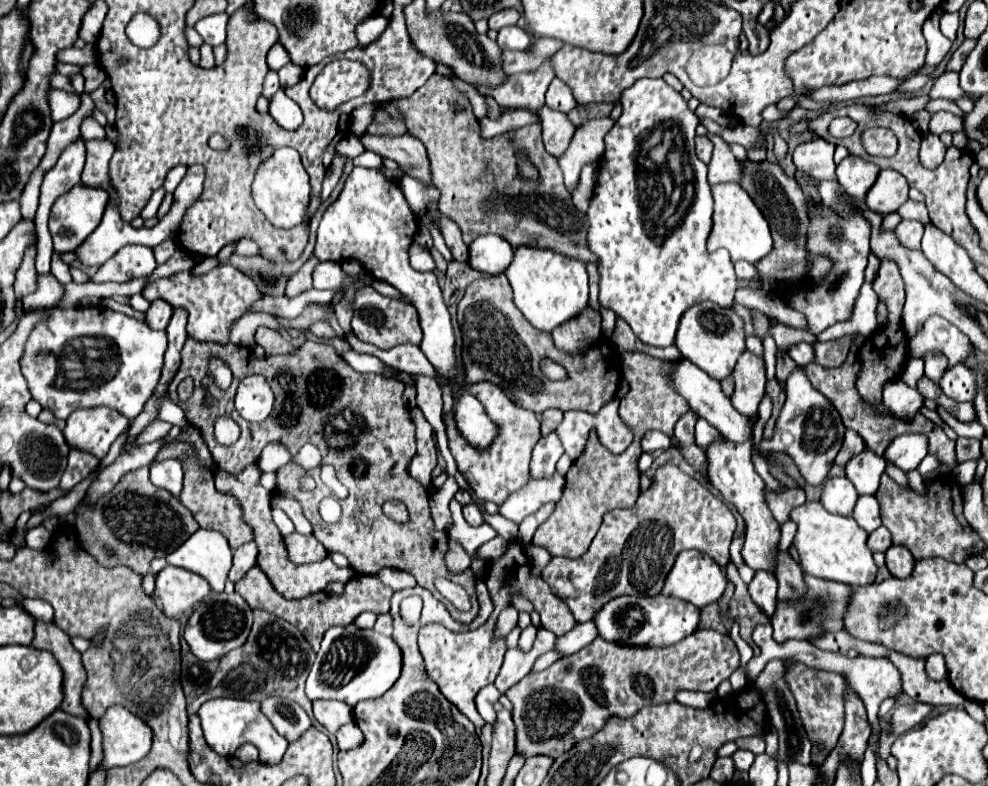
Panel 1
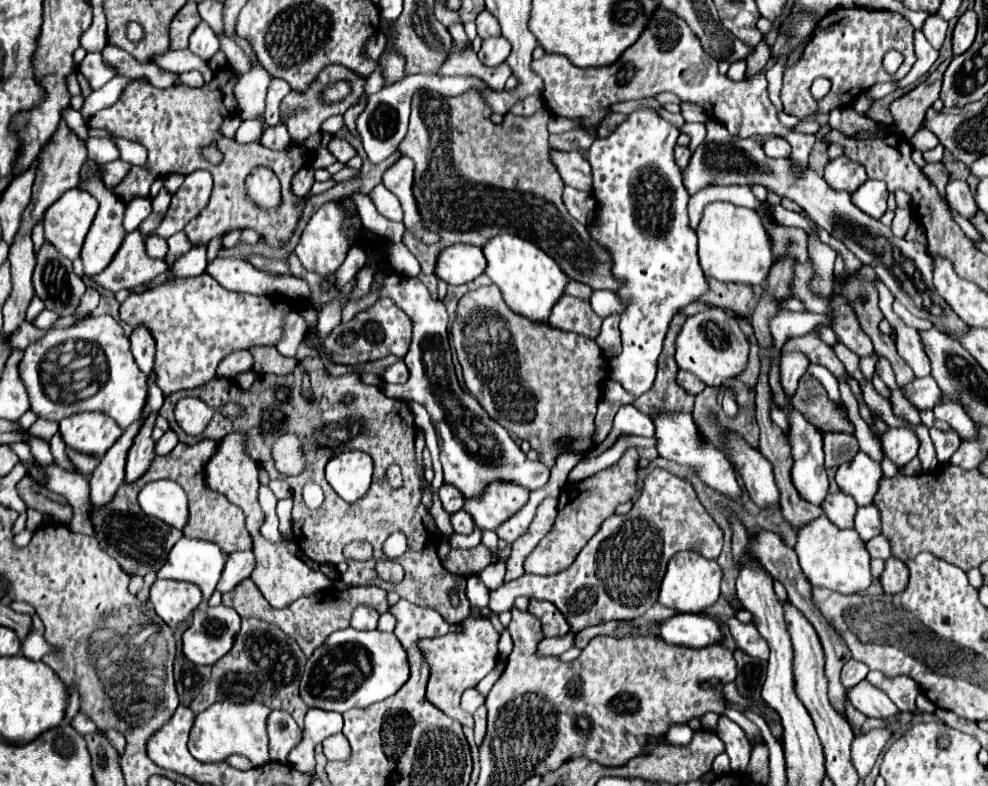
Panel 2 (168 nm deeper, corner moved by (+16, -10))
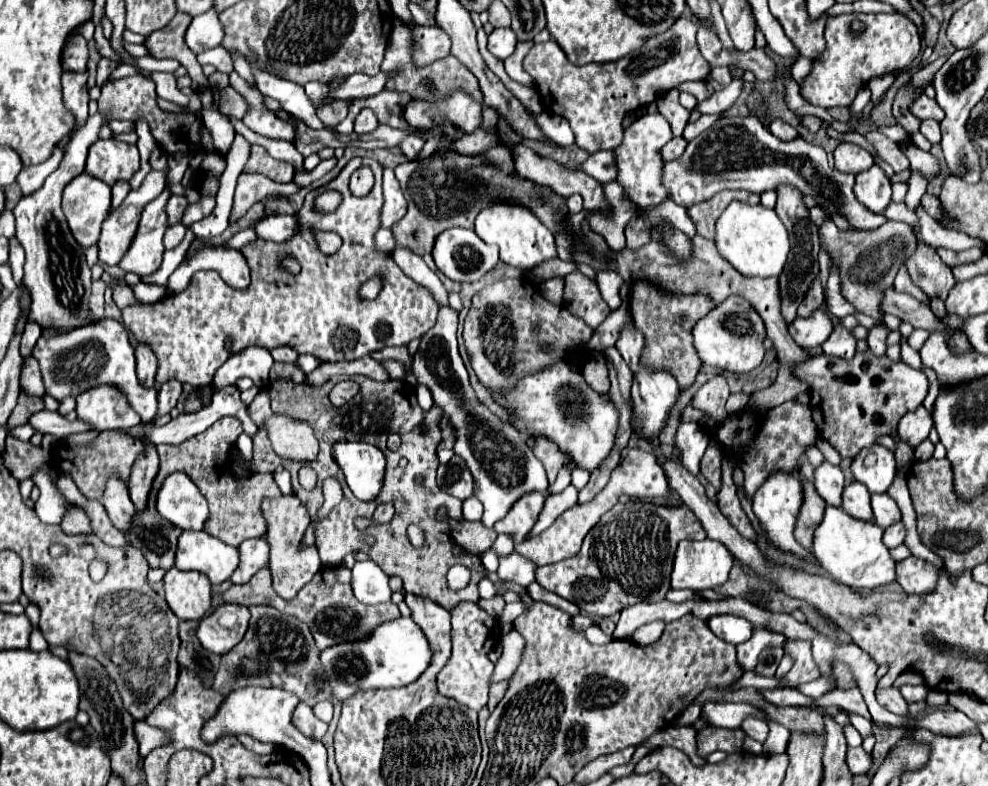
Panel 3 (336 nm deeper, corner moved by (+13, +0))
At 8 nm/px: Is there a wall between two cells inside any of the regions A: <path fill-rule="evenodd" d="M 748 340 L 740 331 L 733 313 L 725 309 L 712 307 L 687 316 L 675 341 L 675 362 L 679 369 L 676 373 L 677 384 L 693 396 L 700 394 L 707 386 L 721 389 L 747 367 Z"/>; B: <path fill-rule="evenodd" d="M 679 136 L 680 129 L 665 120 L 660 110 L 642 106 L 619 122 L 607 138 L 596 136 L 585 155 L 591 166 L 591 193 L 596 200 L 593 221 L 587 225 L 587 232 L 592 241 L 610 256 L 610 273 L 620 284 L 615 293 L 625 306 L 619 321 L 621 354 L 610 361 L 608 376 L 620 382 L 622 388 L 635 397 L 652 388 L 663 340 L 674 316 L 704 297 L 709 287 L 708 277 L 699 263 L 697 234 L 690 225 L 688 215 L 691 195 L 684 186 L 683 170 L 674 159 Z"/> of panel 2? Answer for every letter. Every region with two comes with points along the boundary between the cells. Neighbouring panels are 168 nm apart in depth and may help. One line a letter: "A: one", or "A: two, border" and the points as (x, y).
A: two, border (679, 369), (689, 371), (706, 386)
B: one

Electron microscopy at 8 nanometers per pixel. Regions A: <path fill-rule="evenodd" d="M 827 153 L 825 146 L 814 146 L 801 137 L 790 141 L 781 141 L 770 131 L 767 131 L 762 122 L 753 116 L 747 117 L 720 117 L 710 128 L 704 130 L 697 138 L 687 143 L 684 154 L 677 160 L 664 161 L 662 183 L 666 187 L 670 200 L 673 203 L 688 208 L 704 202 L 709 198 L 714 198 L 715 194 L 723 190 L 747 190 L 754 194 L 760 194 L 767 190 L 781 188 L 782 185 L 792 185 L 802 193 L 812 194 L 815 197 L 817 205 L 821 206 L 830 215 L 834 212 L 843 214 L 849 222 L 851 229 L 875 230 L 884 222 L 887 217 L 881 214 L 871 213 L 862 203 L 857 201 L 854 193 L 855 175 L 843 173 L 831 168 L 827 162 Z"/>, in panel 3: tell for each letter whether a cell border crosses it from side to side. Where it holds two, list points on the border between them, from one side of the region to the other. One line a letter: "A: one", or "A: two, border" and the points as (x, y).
A: one

